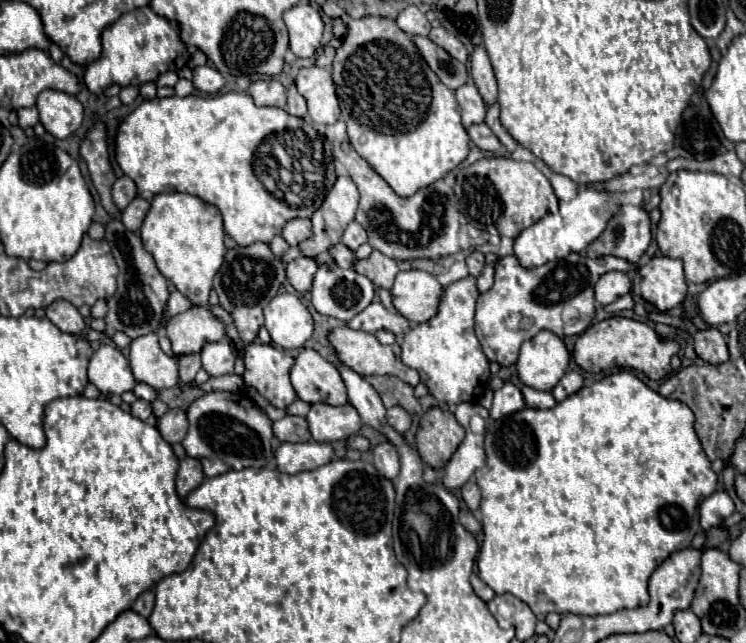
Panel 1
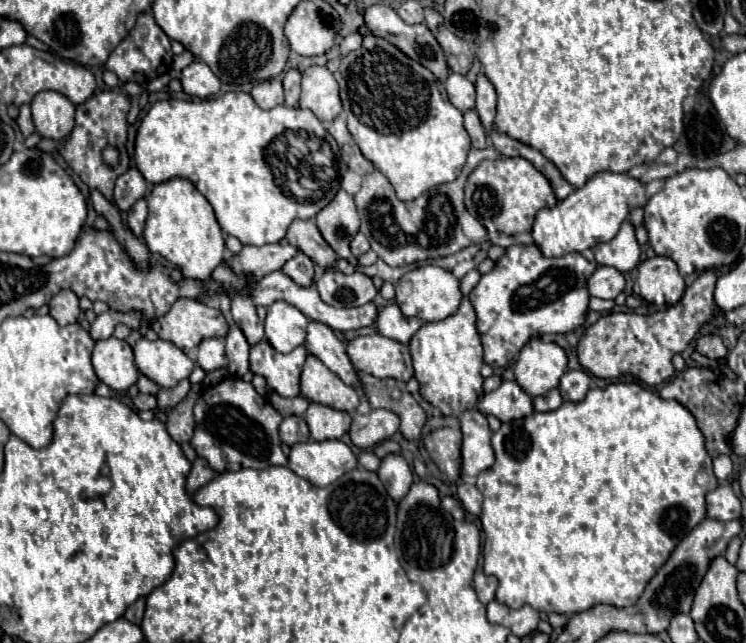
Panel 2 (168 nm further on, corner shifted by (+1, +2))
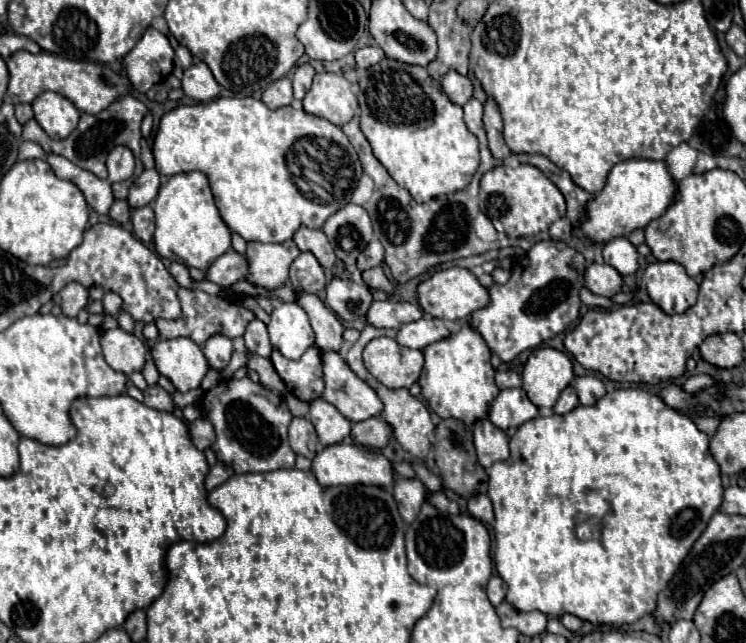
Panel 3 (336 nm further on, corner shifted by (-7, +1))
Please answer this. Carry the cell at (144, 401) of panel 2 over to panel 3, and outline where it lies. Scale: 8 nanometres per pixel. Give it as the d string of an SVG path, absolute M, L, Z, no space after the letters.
M159 385L147 387L147 391L145 391L145 405L151 407L151 409L157 409L157 411L171 411L173 409L171 395Z

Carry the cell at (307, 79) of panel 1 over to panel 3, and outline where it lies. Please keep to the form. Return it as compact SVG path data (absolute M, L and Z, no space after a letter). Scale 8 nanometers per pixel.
M323 71L313 77L313 85L303 99L303 107L307 113L341 127L355 115L357 97L343 75Z

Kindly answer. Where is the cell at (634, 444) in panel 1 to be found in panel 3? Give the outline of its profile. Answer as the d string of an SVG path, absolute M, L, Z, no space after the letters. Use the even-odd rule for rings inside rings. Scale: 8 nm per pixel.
M640 387L617 389L611 395L607 393L591 407L577 405L573 411L567 413L567 417L549 415L549 417L531 419L525 425L521 425L517 433L509 439L509 449L511 449L511 457L503 463L495 463L487 471L489 475L487 495L491 499L495 515L492 524L495 568L501 575L501 579L509 585L507 603L517 607L519 611L541 611L545 615L555 615L555 617L563 613L571 613L583 621L609 623L609 625L635 623L637 619L641 619L643 615L655 609L657 593L667 587L667 583L679 569L681 561L685 559L685 555L689 553L697 537L707 527L711 515L719 509L723 501L721 471L719 471L719 463L713 459L709 451L709 437L703 431L699 431L697 425L685 413L673 411L673 407L665 407L665 403L661 403L661 397ZM581 493L583 493L583 499L589 499L587 503L591 503L593 497L597 497L593 505L597 505L603 511L599 513L583 511Z

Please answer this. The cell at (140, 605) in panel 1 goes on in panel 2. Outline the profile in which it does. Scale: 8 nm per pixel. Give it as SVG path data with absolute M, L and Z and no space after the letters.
M139 598L137 602L133 602L133 606L129 606L129 608L125 610L123 618L129 620L131 624L141 624L143 612L145 612L145 598Z

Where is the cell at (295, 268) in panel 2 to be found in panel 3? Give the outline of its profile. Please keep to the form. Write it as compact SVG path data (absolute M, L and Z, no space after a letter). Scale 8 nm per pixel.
M301 253L289 269L289 281L297 291L315 295L325 287L325 273L313 253Z

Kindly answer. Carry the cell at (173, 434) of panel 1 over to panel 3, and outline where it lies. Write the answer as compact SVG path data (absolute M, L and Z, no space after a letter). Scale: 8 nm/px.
M197 419L193 423L189 423L189 435L193 445L203 451L207 447L211 447L211 443L215 441L215 433L213 433L213 425L207 419Z

